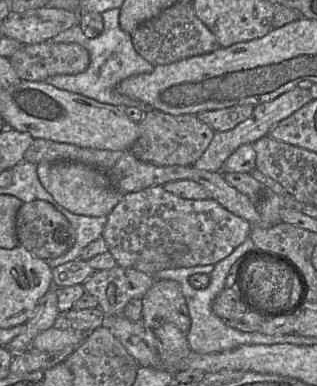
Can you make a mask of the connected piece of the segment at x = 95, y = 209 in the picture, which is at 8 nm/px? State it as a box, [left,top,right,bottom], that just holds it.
[37,162,124,216]

